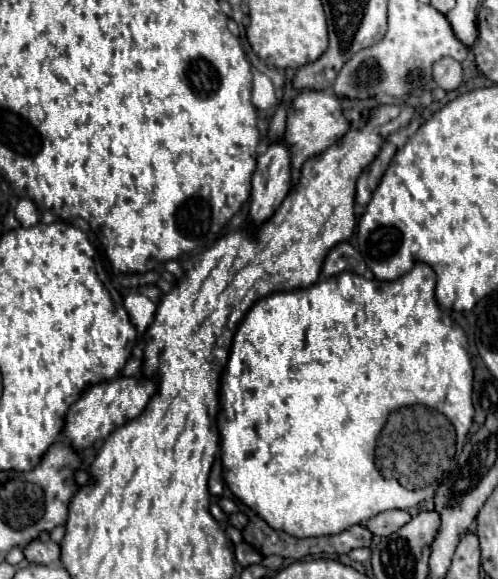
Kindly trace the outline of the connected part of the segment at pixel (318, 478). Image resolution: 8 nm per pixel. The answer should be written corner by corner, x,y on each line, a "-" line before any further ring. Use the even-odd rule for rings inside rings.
418,262
408,274
394,282
380,282
380,280
366,280
358,274
338,274
328,280
316,282
310,288
300,288
296,292
276,292
262,300
258,300
246,318
242,320
234,344
230,350
230,358
224,370
222,378
222,390
220,390
220,414
218,414
218,430
222,438
222,478
228,484
230,492
244,502
248,508
252,508
258,516
262,516
274,530
286,532
296,538
310,538
310,536
330,536
340,534
342,530
354,526
354,524
366,524
370,518
374,518
380,512
386,510
408,510
412,506
418,506
418,502
426,500
426,484
436,484
444,478
444,474
450,470
450,462
456,454
456,442
462,446
466,442
466,436
472,426
474,418
474,406
472,406
472,364
471,358
466,352
466,334
460,328
458,322
454,322
448,314
444,314
436,300
434,300
434,286
436,286
436,274
428,264
-
426,414
442,414
438,420
432,420
432,416
-
442,436
442,448
436,448
438,458
414,458
418,452
412,448
412,438
426,438
-
396,444
406,444
402,450
404,454
398,454
-
432,466
432,474
422,474
422,470

